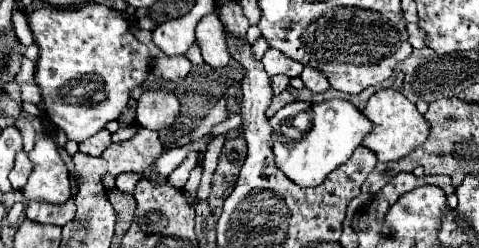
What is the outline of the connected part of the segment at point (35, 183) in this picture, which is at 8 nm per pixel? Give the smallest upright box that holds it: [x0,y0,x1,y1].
[22,136,72,204]

